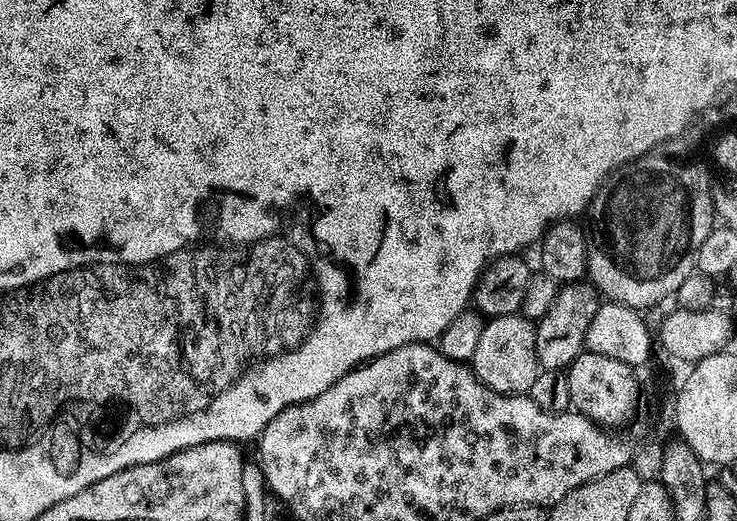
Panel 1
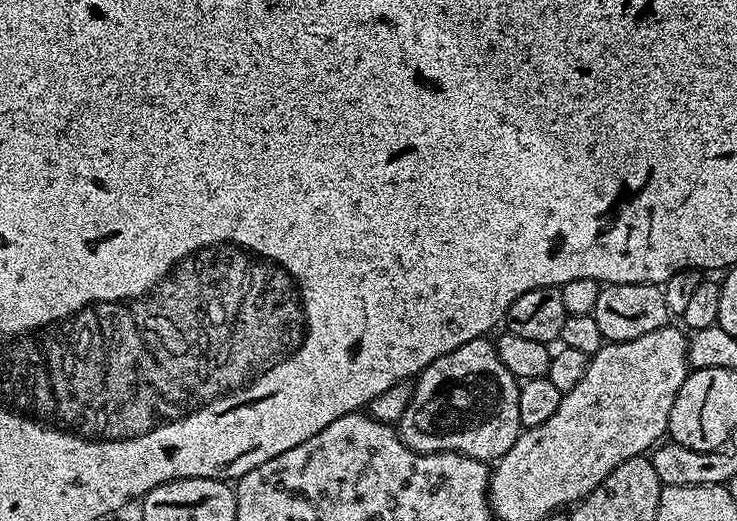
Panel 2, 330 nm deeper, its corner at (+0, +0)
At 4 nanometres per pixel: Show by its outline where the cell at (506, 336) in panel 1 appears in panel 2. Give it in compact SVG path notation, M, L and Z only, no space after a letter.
M481 338L466 342L462 346L458 346L458 350L454 350L450 354L446 354L442 358L430 362L428 366L421 370L419 376L415 377L412 384L410 406L406 406L406 414L402 414L402 418L398 421L400 437L404 439L406 446L410 446L416 452L459 452L462 450L465 456L469 456L475 460L495 462L506 454L506 450L510 450L510 446L514 446L514 442L522 431L520 419L518 418L518 394L520 393L520 386L521 381L517 380L514 374L510 374L510 370L506 370L506 366L502 366L502 358L498 358L498 350L491 339L488 341L488 338Z

